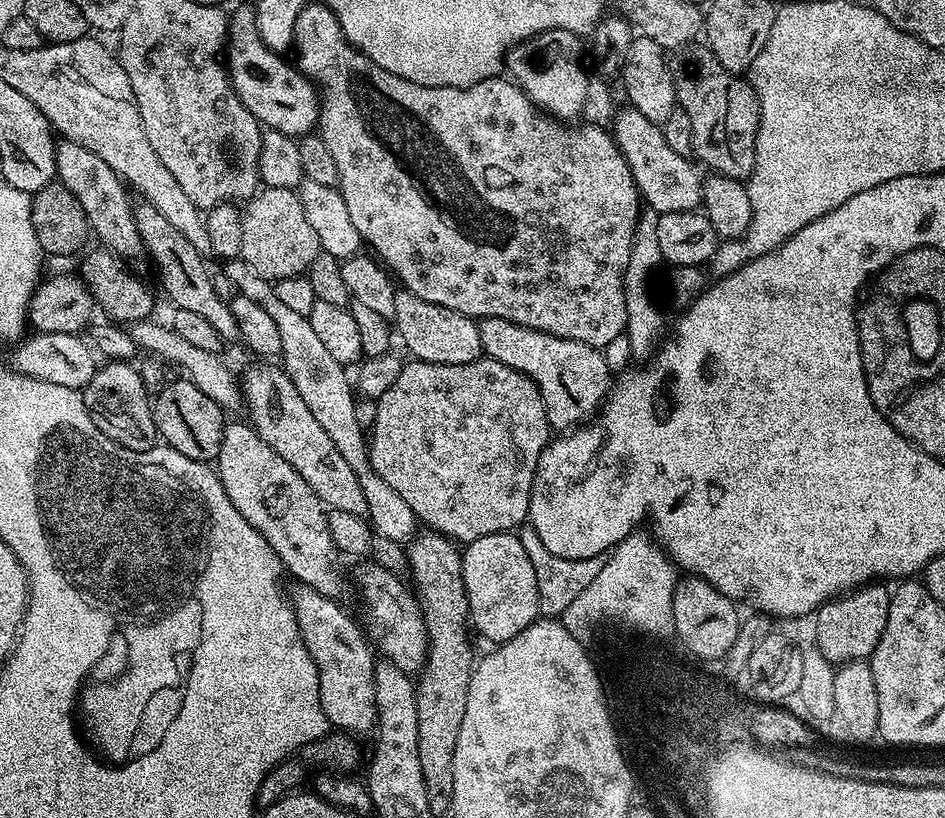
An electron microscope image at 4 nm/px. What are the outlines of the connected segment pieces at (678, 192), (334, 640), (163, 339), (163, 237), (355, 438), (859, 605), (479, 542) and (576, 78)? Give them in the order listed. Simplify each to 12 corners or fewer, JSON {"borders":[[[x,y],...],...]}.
{"borders":[[[631,106],[613,139],[640,199],[662,213],[695,211],[703,179],[661,125]],[[297,583],[329,725],[376,727],[376,660],[333,597]],[[138,320],[130,333],[225,410],[240,408],[241,381],[223,355],[190,346],[171,326]],[[140,202],[138,234],[175,307],[206,318],[221,341],[238,333],[214,294],[205,257]],[[237,258],[222,270],[274,318],[279,359],[350,469],[368,472],[354,384],[307,316]],[[869,582],[820,605],[816,648],[832,666],[868,660],[891,591]],[[486,534],[460,561],[471,627],[504,644],[538,619],[519,535]],[[531,37],[520,87],[561,122],[584,111],[581,37]]]}

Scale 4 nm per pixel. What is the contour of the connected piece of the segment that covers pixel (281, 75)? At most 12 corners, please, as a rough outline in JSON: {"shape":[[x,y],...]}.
{"shape":[[256,14],[230,16],[232,89],[265,129],[307,136],[315,84],[264,45]]}

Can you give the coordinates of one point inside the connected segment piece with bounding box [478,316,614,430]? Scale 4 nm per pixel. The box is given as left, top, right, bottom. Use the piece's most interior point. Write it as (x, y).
(574, 379)

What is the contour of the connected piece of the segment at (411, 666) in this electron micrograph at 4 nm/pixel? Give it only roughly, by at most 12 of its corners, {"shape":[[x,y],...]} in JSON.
{"shape":[[364,563],[356,584],[381,657],[419,673],[420,603],[399,575]]}

